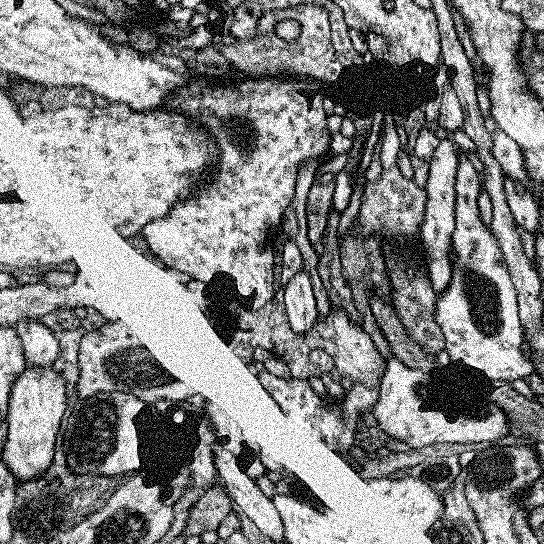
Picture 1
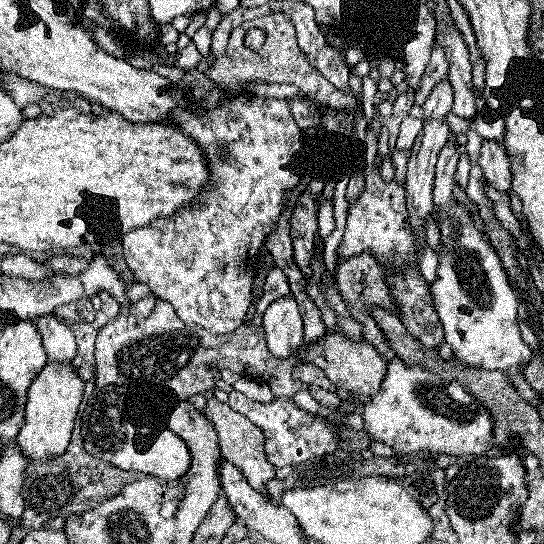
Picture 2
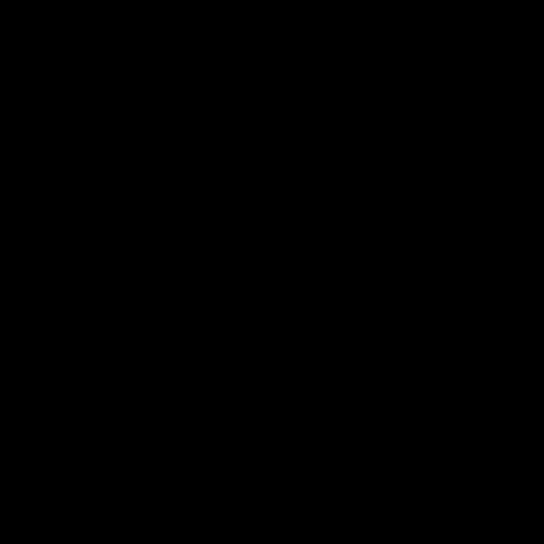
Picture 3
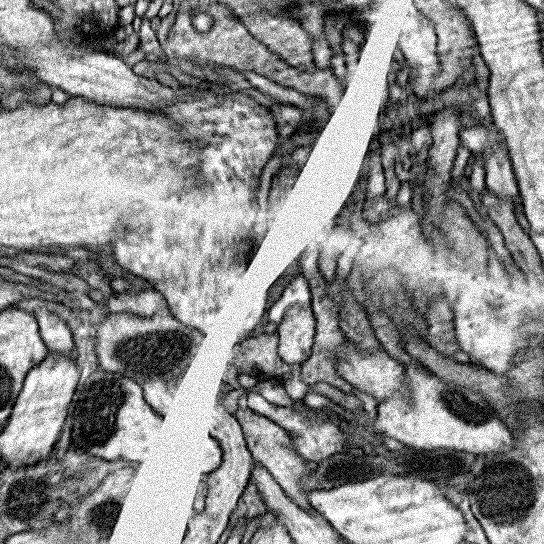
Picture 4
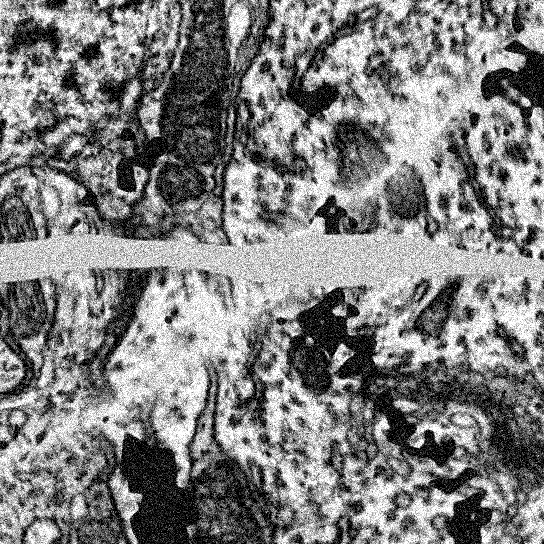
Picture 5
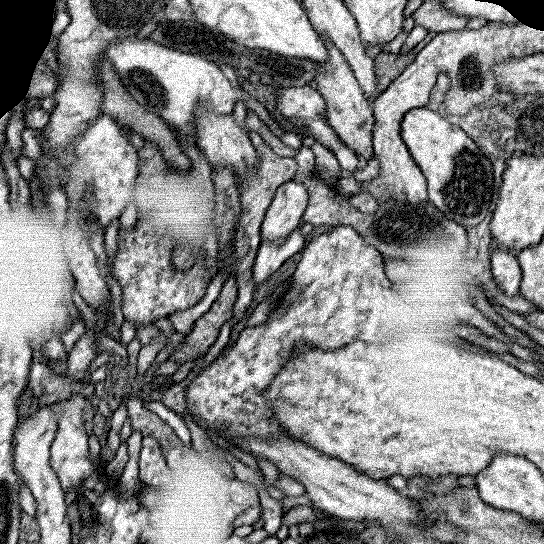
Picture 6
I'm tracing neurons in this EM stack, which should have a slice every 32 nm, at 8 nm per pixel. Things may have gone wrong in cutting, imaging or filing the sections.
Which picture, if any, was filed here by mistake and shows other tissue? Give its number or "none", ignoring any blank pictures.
5

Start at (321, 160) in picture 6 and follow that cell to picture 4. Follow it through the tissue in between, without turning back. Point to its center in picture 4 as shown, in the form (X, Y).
(276, 394)

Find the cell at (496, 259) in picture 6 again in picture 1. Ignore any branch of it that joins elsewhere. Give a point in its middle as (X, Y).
(40, 345)

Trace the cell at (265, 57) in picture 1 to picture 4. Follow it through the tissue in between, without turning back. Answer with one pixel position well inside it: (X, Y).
(228, 46)

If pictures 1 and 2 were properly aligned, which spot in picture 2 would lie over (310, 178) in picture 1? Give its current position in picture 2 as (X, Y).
(291, 202)

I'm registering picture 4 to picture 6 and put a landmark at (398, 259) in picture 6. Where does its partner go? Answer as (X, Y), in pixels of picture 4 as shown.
(156, 317)

